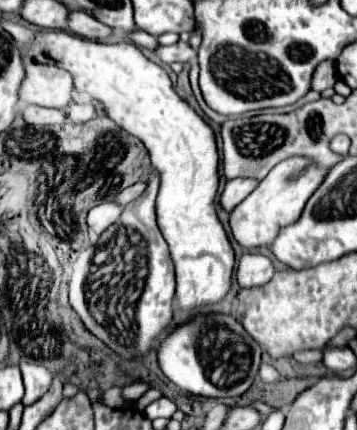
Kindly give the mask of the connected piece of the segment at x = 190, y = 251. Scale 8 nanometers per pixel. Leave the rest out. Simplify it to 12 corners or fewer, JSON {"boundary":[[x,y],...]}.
{"boundary":[[42,30],[74,90],[144,142],[176,306],[222,302],[212,128],[134,44]]}

